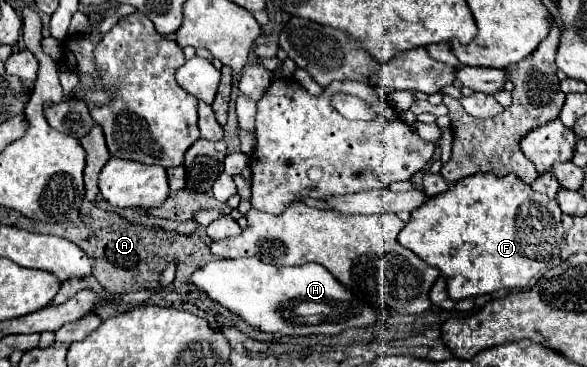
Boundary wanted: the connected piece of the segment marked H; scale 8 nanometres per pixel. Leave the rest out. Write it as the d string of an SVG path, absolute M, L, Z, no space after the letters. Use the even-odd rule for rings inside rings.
M258 258L212 260L198 268L188 282L260 332L286 336L338 334L344 328L368 326L388 316L386 312L376 312L360 304L360 300L356 300L348 288L342 288L342 284L320 264L270 266Z

